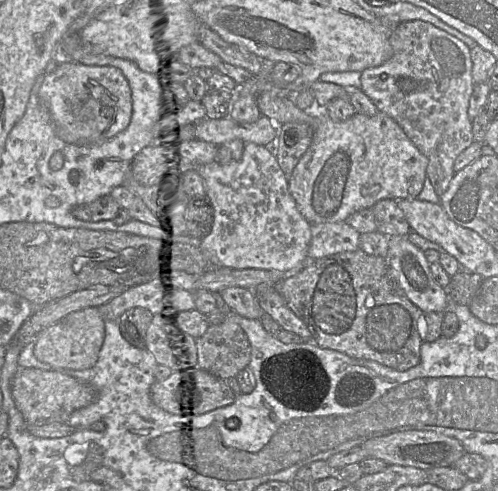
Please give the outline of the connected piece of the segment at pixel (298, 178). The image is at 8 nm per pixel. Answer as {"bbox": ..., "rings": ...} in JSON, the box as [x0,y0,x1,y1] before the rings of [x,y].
{"bbox":[256,90,428,224],"rings":[[[270,90],[257,95],[256,102],[262,115],[276,125],[300,122],[313,128],[312,143],[288,179],[289,191],[297,208],[310,224],[346,221],[354,212],[372,208],[381,200],[416,199],[422,192],[427,177],[428,158],[407,137],[399,124],[385,113],[379,111],[374,116],[356,113],[346,121],[335,122],[327,114],[303,111],[293,99]]]}

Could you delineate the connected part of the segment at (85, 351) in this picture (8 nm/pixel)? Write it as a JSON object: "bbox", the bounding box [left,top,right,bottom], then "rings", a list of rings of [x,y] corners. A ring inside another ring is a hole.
{"bbox":[34,307,105,372],"rings":[[[88,307],[68,314],[62,320],[46,327],[34,339],[34,356],[52,369],[66,372],[93,367],[105,337],[104,319],[98,307]]]}

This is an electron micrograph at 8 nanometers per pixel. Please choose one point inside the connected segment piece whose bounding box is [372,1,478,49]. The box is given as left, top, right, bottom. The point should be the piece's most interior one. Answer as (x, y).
(399, 12)

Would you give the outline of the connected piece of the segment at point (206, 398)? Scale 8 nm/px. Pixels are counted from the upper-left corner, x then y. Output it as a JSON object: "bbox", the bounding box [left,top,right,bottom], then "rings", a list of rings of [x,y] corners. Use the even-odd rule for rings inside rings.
{"bbox":[150,365,237,413],"rings":[[[200,365],[186,366],[172,373],[163,381],[157,381],[150,388],[153,403],[171,413],[206,413],[234,402],[237,395],[226,381]]]}

